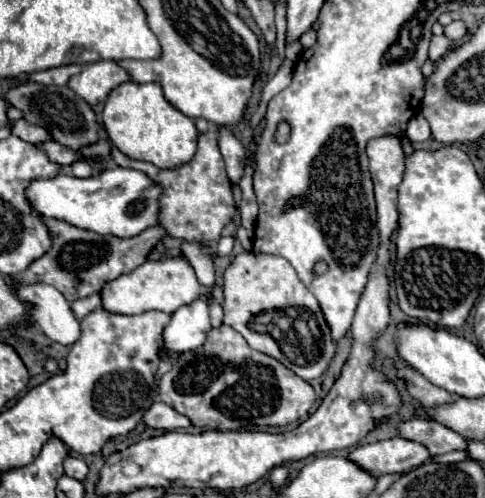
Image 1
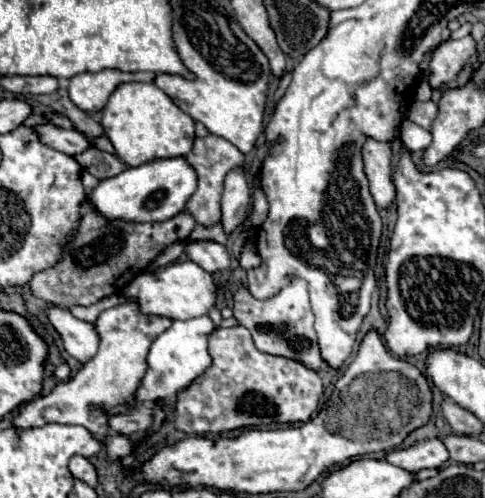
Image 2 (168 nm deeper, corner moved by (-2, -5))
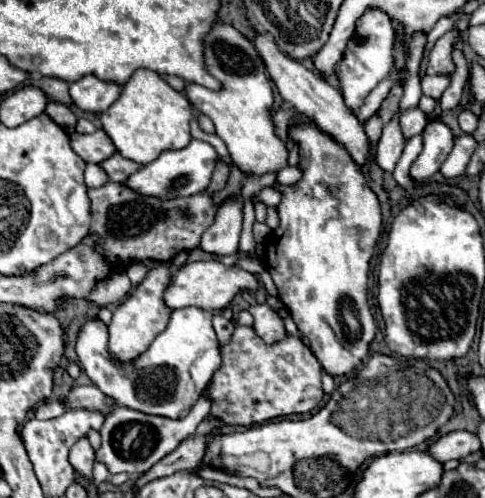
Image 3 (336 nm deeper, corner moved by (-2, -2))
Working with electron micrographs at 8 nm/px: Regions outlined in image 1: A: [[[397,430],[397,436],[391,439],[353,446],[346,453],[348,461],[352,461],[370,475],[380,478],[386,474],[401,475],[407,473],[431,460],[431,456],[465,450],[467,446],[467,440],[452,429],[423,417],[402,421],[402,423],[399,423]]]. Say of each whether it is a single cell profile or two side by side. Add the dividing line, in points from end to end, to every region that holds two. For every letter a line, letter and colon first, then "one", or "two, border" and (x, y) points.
A: two, border (397, 436), (399, 435), (421, 444), (431, 455)

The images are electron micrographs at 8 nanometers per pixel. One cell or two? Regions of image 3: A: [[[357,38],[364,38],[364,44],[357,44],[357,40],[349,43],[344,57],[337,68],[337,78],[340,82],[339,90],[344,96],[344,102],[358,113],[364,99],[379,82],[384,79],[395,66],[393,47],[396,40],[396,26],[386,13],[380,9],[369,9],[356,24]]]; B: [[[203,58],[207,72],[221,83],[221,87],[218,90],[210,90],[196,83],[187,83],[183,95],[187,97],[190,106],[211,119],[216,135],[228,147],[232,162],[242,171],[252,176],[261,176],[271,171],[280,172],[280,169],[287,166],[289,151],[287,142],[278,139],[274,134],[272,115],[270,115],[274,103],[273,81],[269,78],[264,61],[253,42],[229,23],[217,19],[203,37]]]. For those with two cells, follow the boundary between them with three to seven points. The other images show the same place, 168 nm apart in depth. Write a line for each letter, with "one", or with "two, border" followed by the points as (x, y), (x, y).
A: one
B: one

